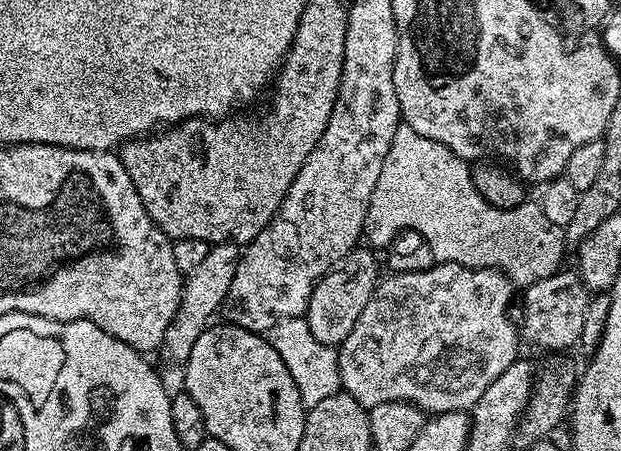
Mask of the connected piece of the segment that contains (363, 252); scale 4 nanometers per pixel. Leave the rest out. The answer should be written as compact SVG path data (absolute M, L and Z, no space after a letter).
M367 247L350 249L342 259L332 265L331 270L322 279L315 282L305 314L309 331L313 331L313 339L338 347L347 338L349 331L353 331L353 323L357 323L361 311L365 311L365 303L369 303L381 277L374 256L376 257L376 254Z

